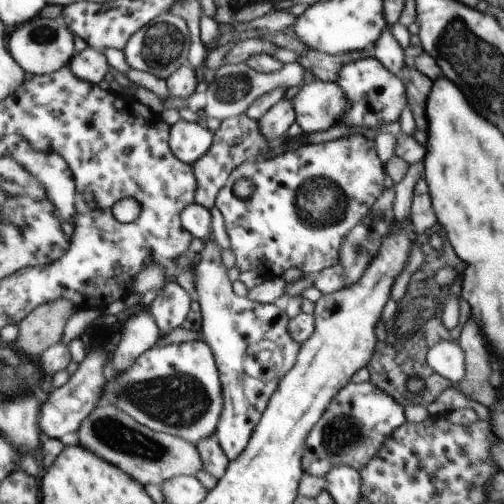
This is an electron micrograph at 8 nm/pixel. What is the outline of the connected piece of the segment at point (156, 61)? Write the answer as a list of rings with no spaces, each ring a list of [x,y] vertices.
[[[162,13],[137,30],[123,48],[126,62],[131,69],[150,72],[158,78],[172,76],[178,68],[188,64],[190,51],[190,31],[186,21],[172,13]]]

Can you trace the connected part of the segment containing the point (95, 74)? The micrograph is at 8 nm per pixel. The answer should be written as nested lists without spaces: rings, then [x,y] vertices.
[[[87,47],[72,58],[69,69],[76,78],[97,85],[104,80],[108,73],[108,66],[107,55],[103,51]]]

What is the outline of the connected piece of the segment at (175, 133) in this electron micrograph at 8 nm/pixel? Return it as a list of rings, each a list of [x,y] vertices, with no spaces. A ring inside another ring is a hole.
[[[184,119],[171,125],[171,137],[168,139],[171,150],[180,162],[193,165],[198,162],[212,146],[212,132],[201,122],[192,123]]]

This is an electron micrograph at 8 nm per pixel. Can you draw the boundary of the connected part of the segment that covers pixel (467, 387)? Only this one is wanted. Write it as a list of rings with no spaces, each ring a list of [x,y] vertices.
[[[470,317],[458,338],[466,359],[466,376],[457,385],[464,396],[489,409],[496,403],[497,390],[490,384],[492,364],[490,352],[484,340],[482,329]]]

